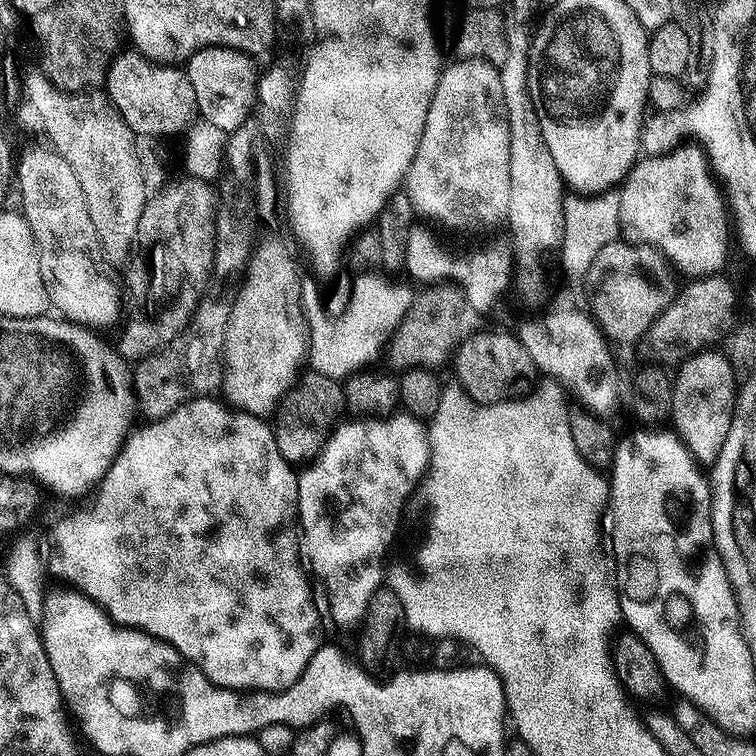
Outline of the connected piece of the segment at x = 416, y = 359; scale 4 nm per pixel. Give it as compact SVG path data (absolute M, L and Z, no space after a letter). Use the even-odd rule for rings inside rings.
M448 282L425 287L424 293L417 295L408 307L407 315L393 327L391 337L386 344L388 360L399 370L425 368L436 370L439 364L453 359L461 339L460 311L466 308L465 299L459 287Z

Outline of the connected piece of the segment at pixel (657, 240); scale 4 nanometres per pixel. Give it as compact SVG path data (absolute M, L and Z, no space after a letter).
M688 142L661 156L648 154L644 157L637 159L618 188L620 236L629 244L645 244L647 248L655 248L677 273L685 272L688 278L723 273L724 263L728 260L730 214L703 151Z

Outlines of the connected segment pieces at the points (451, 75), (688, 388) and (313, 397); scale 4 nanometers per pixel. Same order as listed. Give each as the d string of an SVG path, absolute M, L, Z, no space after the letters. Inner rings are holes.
M460 58L455 62L457 64L452 64L449 68L447 65L440 73L438 86L434 90L434 98L430 102L426 114L426 126L422 130L422 138L418 142L414 162L410 166L408 175L404 177L402 188L412 204L413 213L419 219L420 216L424 219L421 221L430 222L426 220L433 220L434 223L441 224L442 227L449 228L452 232L488 232L495 224L503 225L505 223L510 200L510 126L504 109L504 91L500 81L500 69L488 60L465 60Z
M701 350L689 356L674 372L672 381L671 427L686 450L701 466L711 466L726 446L732 419L736 413L738 383L731 362L723 351ZM673 424L673 425L672 425Z
M305 371L288 391L288 395L280 401L274 416L276 445L282 458L286 458L286 462L293 466L304 466L315 460L337 427L341 419L340 411L343 413L345 408L341 381L326 374Z

